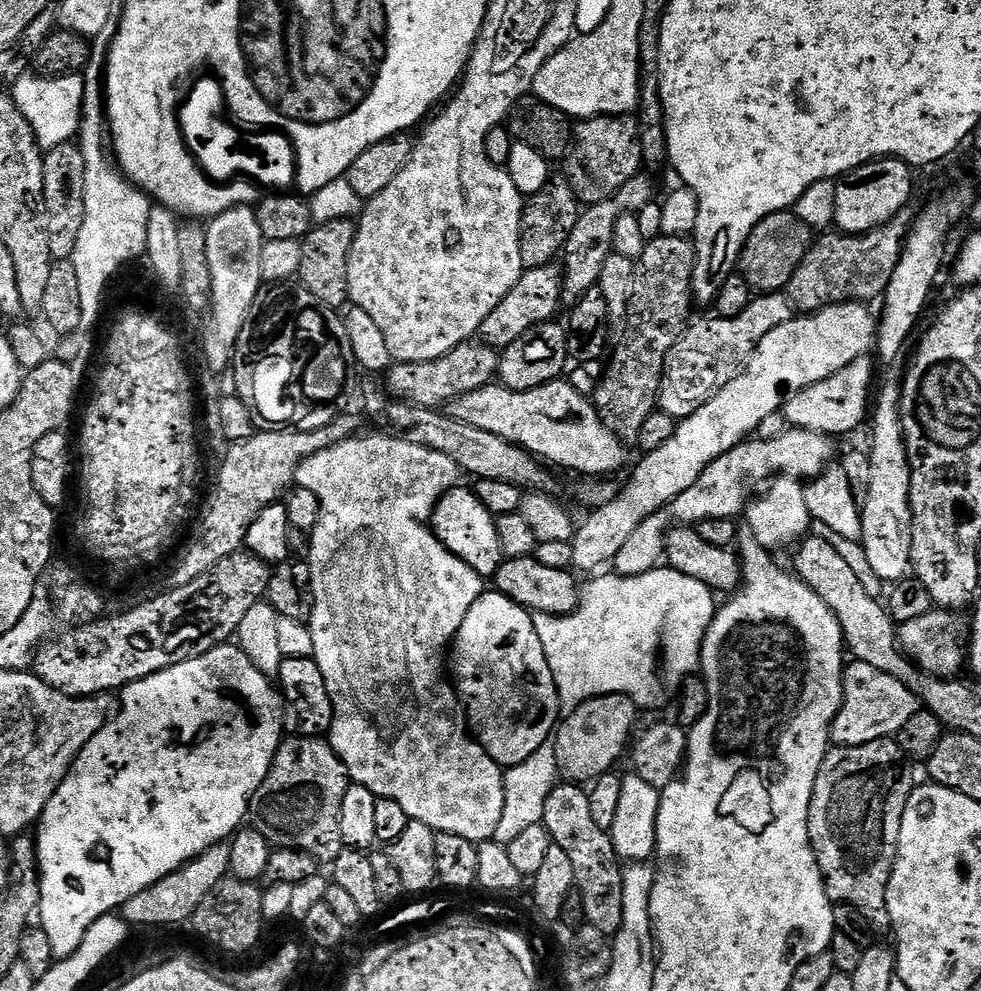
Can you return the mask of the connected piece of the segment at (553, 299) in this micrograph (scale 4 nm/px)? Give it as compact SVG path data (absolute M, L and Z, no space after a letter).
M555 263L547 264L542 268L529 268L520 275L520 281L498 302L498 306L482 322L478 333L479 339L489 348L503 350L509 348L522 334L526 334L531 328L537 328L539 324L549 323L552 316L559 308L562 308L564 295L564 278L561 269Z

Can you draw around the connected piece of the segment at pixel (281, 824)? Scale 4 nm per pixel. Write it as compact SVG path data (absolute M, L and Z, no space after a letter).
M292 734L289 740L288 737L281 739L280 749L276 751L276 757L262 786L258 786L258 790L252 795L252 801L248 804L247 819L251 827L256 828L258 834L262 834L262 838L266 838L273 849L300 850L310 854L315 860L330 862L338 858L338 854L344 848L340 833L340 811L342 798L349 783L350 777L346 766L336 757L336 751L327 739Z

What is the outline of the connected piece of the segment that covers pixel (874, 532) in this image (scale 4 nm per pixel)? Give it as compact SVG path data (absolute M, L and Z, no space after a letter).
M899 375L892 376L884 385L879 385L874 396L874 407L870 412L872 424L872 448L868 452L871 469L870 490L866 502L860 508L861 538L864 547L864 563L867 571L880 580L899 582L909 575L912 566L912 511L910 510L910 466L908 451L904 445L904 431L900 421L900 386Z

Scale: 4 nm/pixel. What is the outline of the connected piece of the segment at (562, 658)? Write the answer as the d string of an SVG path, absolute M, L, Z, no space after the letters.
M665 567L663 569L664 572L660 571L653 570L646 574L638 574L637 576L597 575L595 578L592 578L597 578L597 580L590 581L588 585L585 583L581 587L580 605L569 616L550 616L541 612L533 615L534 630L538 630L538 638L542 642L542 650L546 654L546 662L550 662L550 670L554 674L554 682L556 683L556 692L560 695L561 709L571 710L577 708L582 702L592 700L595 696L625 696L633 700L636 703L637 709L640 710L654 707L656 695L660 692L660 680L656 677L656 655L660 652L660 644L664 647L664 656L668 659L668 668L674 675L678 676L677 678L691 676L701 667L706 630L712 625L713 618L718 615L718 604L712 601L714 593L705 584L698 582L698 578L690 578L686 574L682 574L670 567Z

